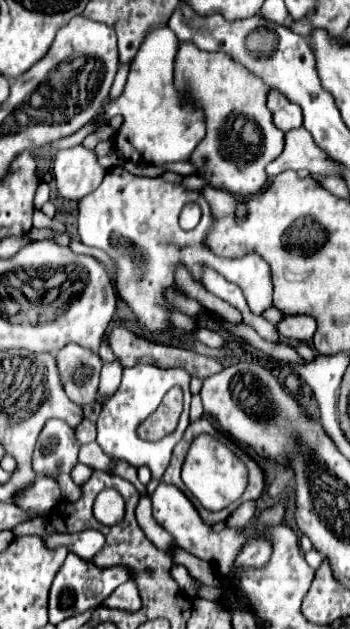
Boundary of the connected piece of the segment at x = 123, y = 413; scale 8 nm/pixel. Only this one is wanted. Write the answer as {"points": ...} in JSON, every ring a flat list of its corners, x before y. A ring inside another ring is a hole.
{"points":[[137,364,133,368,125,368,123,372,123,382,119,386,119,390,103,404,103,410,99,414,97,420,97,444,103,448,103,452,107,456,111,456,113,460,127,460,129,464,133,464,135,468,139,466,149,466,151,474,155,480,161,480,165,468,169,466,171,460,171,452,175,448,175,444,181,440,187,424,189,424,189,402,191,402,191,392,189,392,189,372,185,372,183,368,157,368,157,366,147,366,147,364],[173,386,181,386,183,394,185,394,185,408,181,414,181,420,175,428,175,432,169,434,169,438,161,438,157,442,149,442,149,440,141,440,135,434,135,428,151,414,157,410,157,406,161,404,163,396,167,394,167,390,171,390]]}

